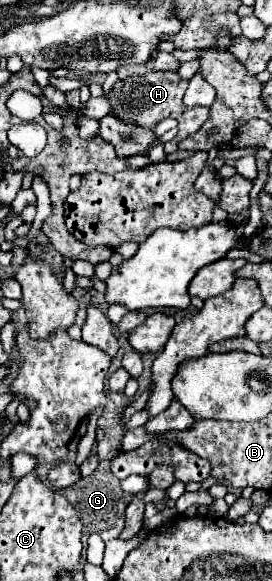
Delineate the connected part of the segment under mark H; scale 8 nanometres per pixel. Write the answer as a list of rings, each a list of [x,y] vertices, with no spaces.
[[[147,72],[145,76],[133,76],[127,80],[119,80],[115,84],[115,88],[109,94],[109,104],[111,104],[111,114],[119,116],[121,120],[139,124],[143,128],[155,128],[157,122],[161,122],[163,118],[175,118],[179,122],[179,134],[175,140],[165,142],[165,152],[175,152],[179,140],[187,138],[189,134],[197,132],[201,128],[201,124],[207,120],[209,116],[209,108],[205,106],[195,106],[195,108],[187,108],[183,104],[183,94],[187,90],[187,80],[183,80],[177,72]]]

